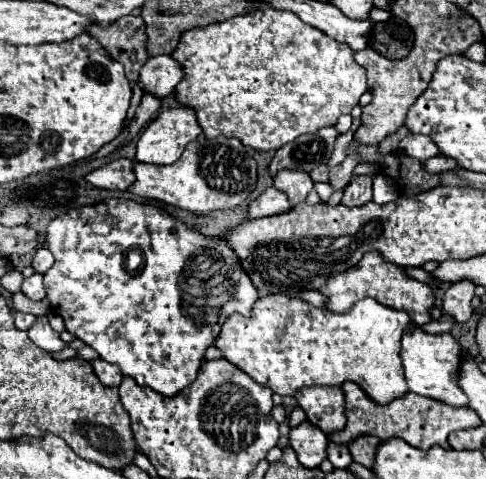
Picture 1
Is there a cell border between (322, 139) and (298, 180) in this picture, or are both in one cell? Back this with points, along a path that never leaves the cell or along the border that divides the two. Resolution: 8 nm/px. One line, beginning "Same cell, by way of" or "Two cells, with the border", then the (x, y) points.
Two cells, with the border (273, 177), (277, 172), (279, 172), (280, 169), (283, 168), (300, 168), (303, 169), (305, 172), (309, 173)

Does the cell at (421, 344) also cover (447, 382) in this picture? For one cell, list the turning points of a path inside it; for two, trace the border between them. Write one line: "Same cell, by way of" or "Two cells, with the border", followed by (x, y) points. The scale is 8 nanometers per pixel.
Same cell, by way of (430, 366)

